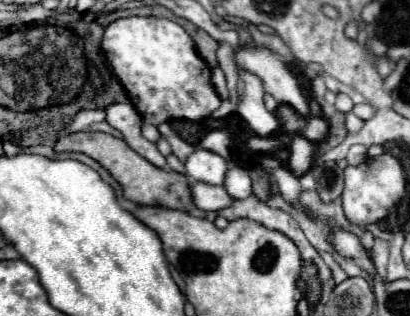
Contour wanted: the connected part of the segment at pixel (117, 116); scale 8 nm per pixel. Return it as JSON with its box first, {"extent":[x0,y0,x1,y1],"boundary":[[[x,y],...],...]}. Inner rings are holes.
{"extent":[107,103,167,169],"boundary":[[[115,103],[107,107],[107,123],[123,133],[127,145],[133,151],[137,151],[139,155],[143,155],[147,161],[151,161],[157,167],[163,167],[163,169],[167,167],[167,161],[159,153],[157,145],[147,141],[141,135],[141,115],[135,111],[131,103]]]}

